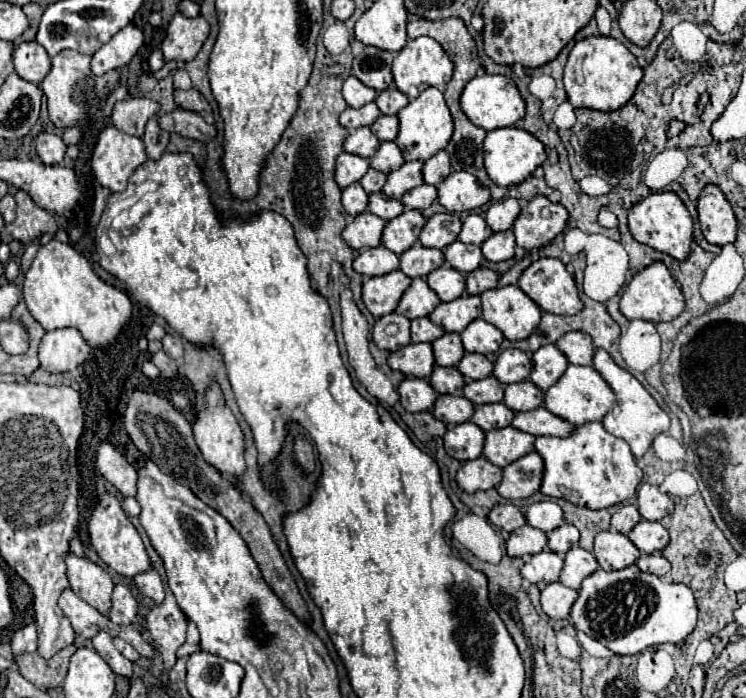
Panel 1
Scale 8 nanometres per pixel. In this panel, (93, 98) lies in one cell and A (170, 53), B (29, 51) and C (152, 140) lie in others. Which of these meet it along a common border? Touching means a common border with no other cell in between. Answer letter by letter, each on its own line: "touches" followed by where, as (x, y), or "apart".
A: apart
B: touches (47, 72)
C: apart

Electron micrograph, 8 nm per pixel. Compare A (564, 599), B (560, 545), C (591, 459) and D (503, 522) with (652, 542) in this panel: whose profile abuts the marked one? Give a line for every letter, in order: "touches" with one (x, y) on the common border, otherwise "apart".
A: apart
B: apart
C: apart
D: apart

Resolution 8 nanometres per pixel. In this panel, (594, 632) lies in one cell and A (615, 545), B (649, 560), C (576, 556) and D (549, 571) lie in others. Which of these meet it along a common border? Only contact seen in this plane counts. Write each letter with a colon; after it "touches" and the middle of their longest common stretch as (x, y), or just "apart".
A: touches (616, 569)
B: touches (647, 571)
C: touches (585, 577)
D: apart

